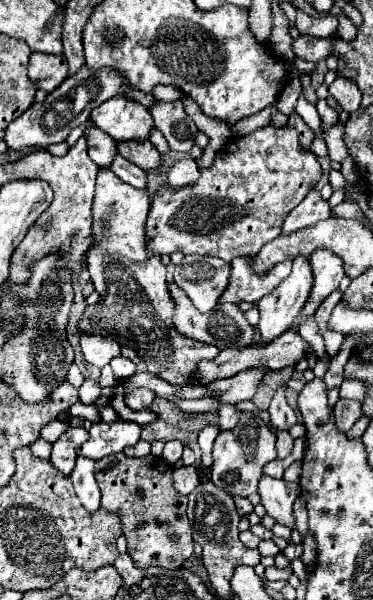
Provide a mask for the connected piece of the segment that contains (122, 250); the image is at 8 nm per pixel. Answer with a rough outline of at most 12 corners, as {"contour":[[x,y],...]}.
{"contour":[[99,168],[87,264],[111,334],[187,384],[219,350],[175,332],[167,270],[145,246],[147,190]]}

